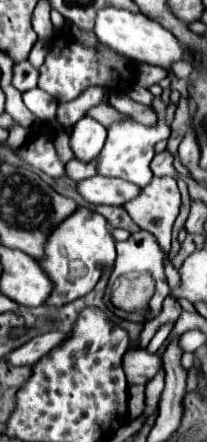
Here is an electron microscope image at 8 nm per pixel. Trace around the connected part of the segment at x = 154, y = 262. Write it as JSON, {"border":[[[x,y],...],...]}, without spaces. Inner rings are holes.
{"border":[[[138,231],[130,235],[130,239],[116,243],[116,261],[110,275],[118,279],[118,275],[128,271],[148,271],[150,275],[154,275],[156,293],[150,301],[148,311],[144,313],[146,319],[154,319],[160,313],[162,301],[170,293],[170,287],[166,283],[164,269],[162,269],[162,251],[156,239],[148,231]]]}

